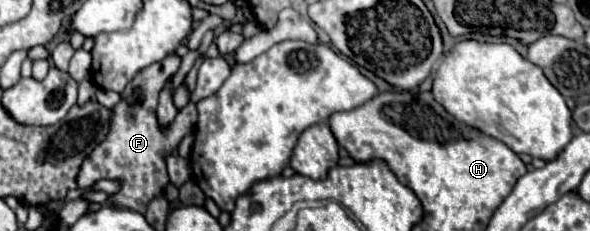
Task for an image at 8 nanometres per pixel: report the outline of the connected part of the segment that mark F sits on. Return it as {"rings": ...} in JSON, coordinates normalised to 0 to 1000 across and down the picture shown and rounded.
{"rings":[[[269,273],[239,299],[229,342],[212,377],[208,429],[202,455],[192,463],[192,567],[185,567],[178,619],[164,636],[151,688],[141,697],[137,723],[137,792],[134,810],[154,810],[168,775],[205,775],[208,818],[188,853],[192,879],[212,905],[225,905],[246,922],[249,879],[273,844],[280,801],[286,792],[283,732],[280,732],[280,671],[293,654],[303,610],[327,576],[334,532],[334,472],[331,446],[320,446],[307,472],[283,567],[273,567],[263,506],[263,455],[269,411]]]}

